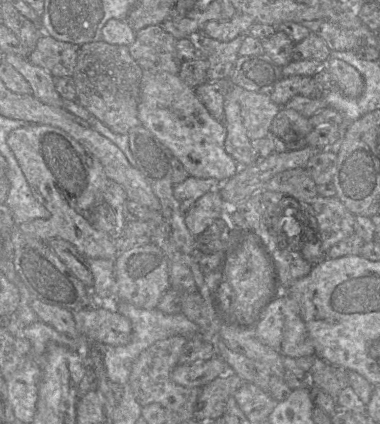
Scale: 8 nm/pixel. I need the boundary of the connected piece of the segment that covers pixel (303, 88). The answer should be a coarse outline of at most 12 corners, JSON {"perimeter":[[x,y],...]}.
{"perimeter":[[311,76],[278,81],[269,96],[283,107],[295,96],[324,98]]}

